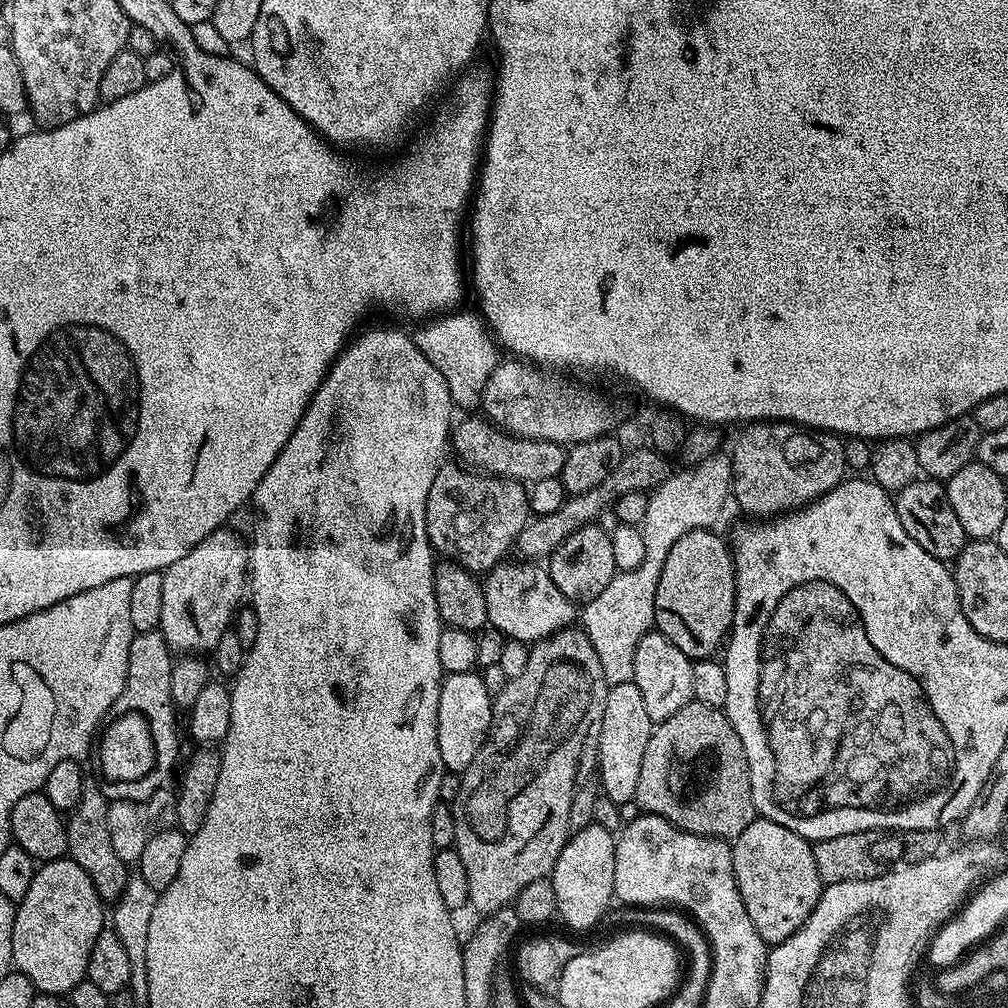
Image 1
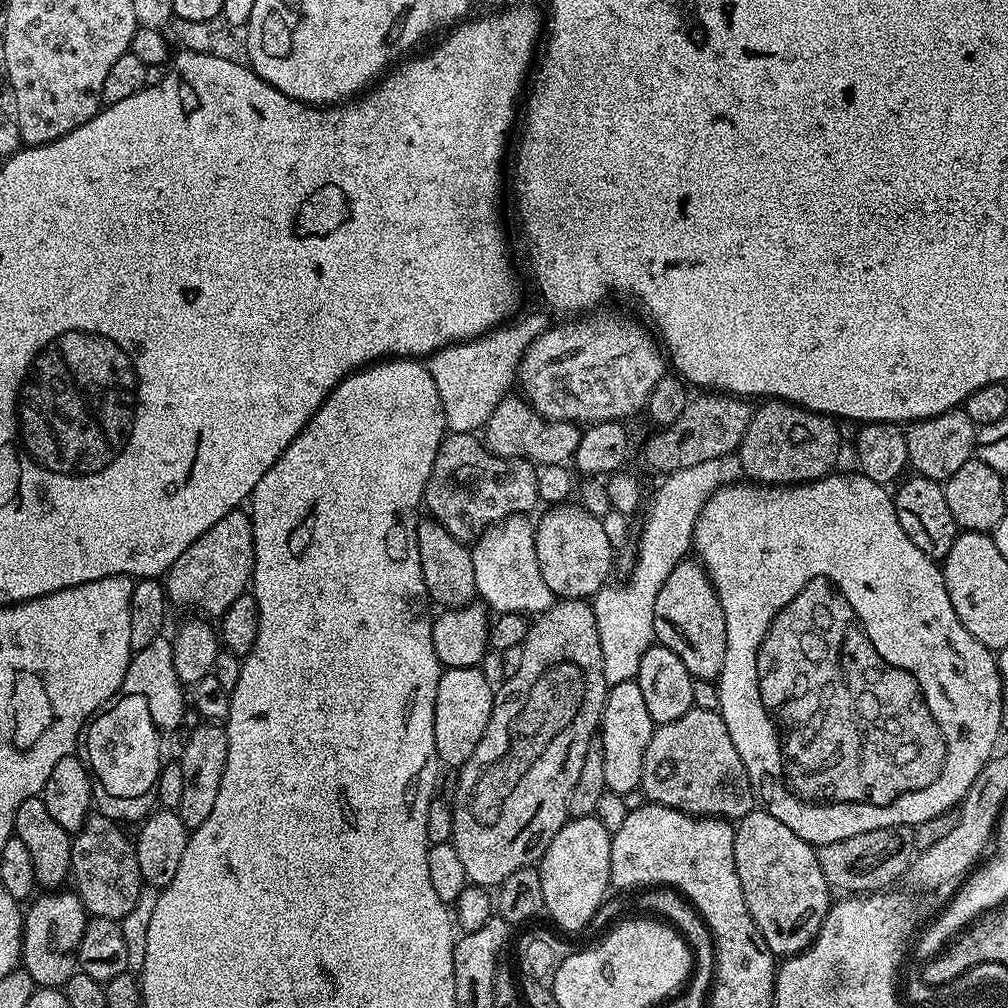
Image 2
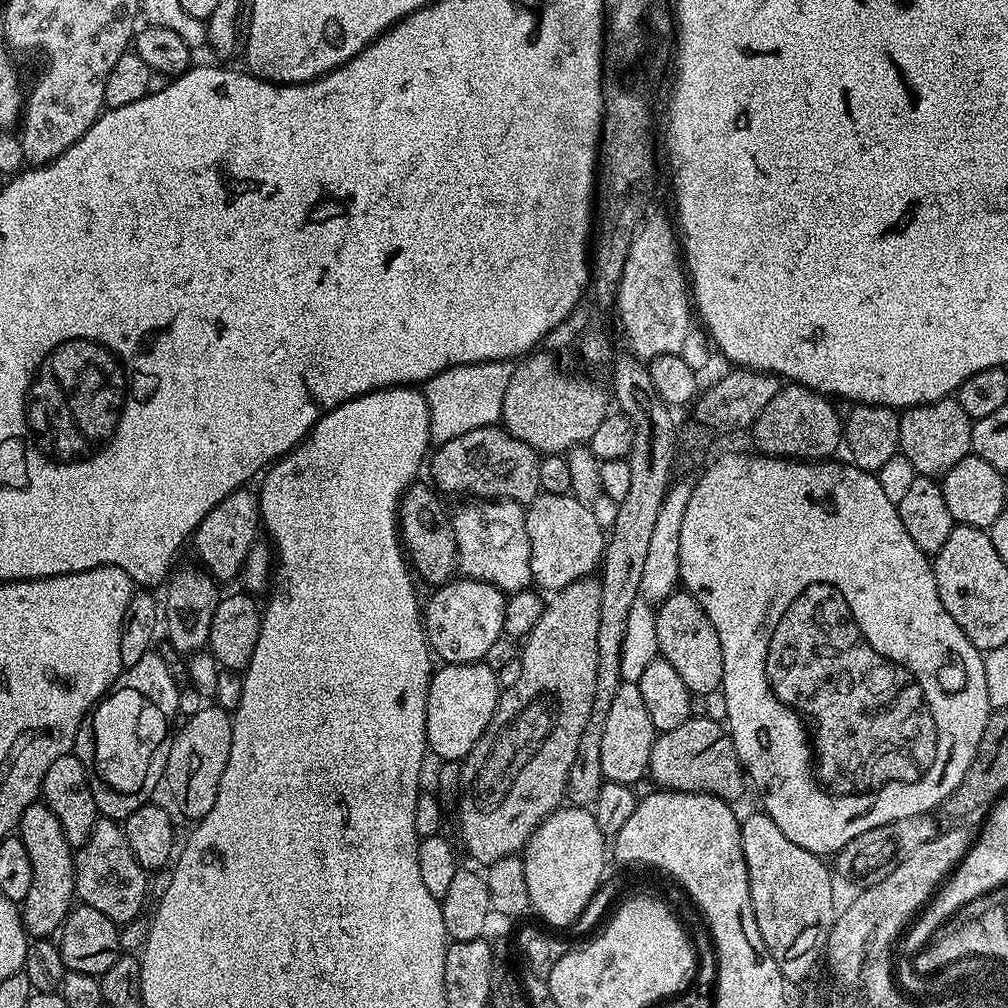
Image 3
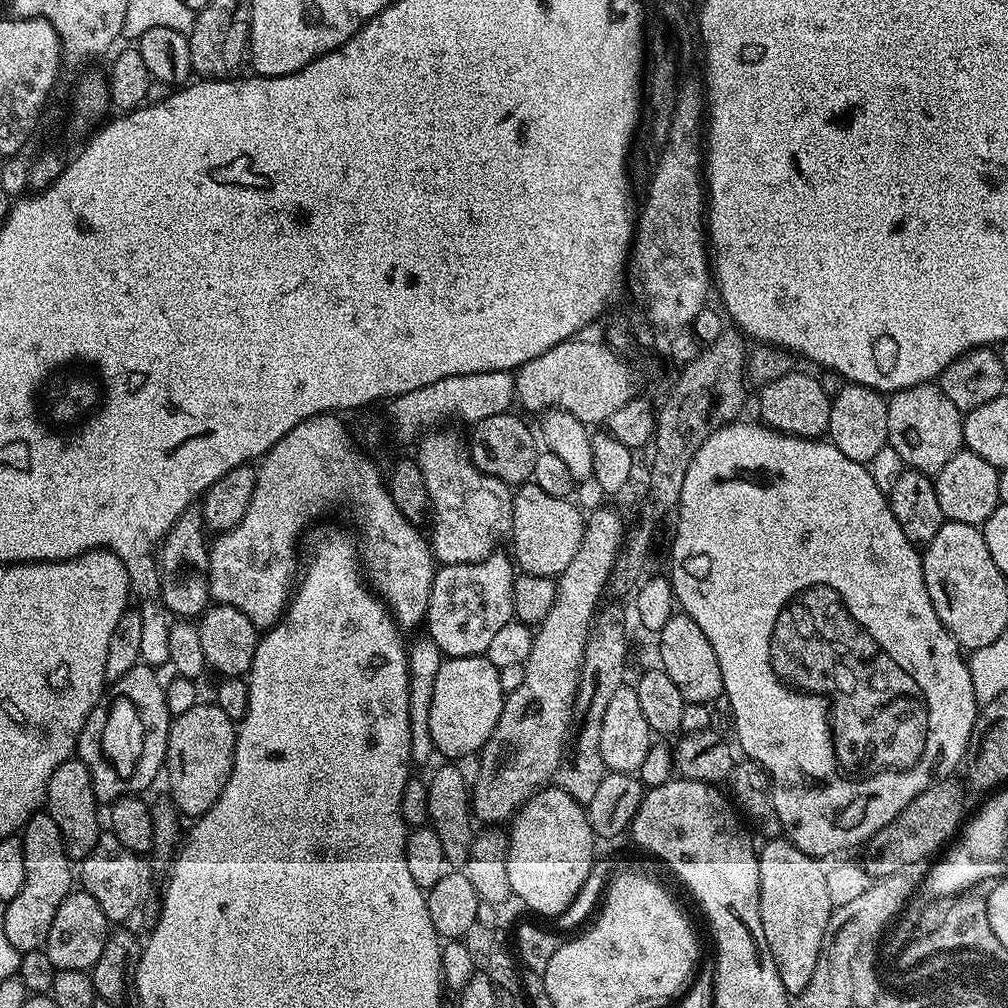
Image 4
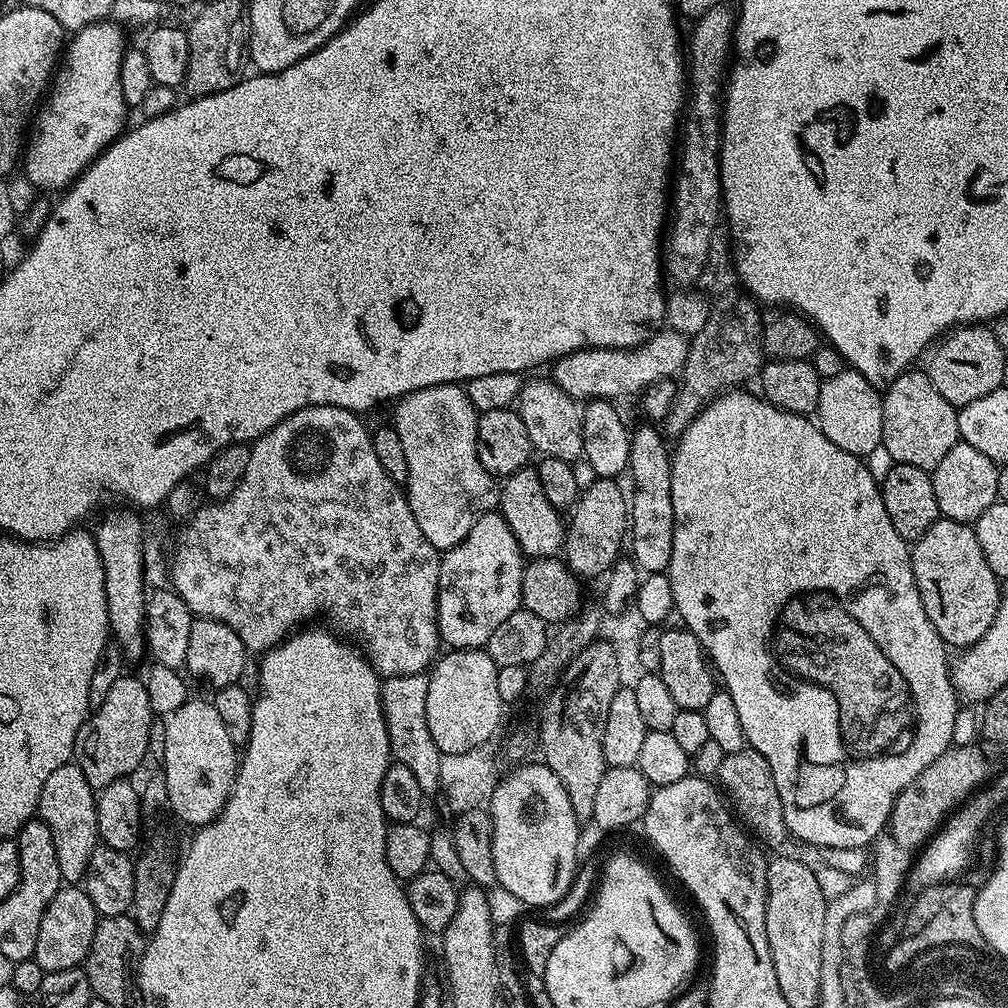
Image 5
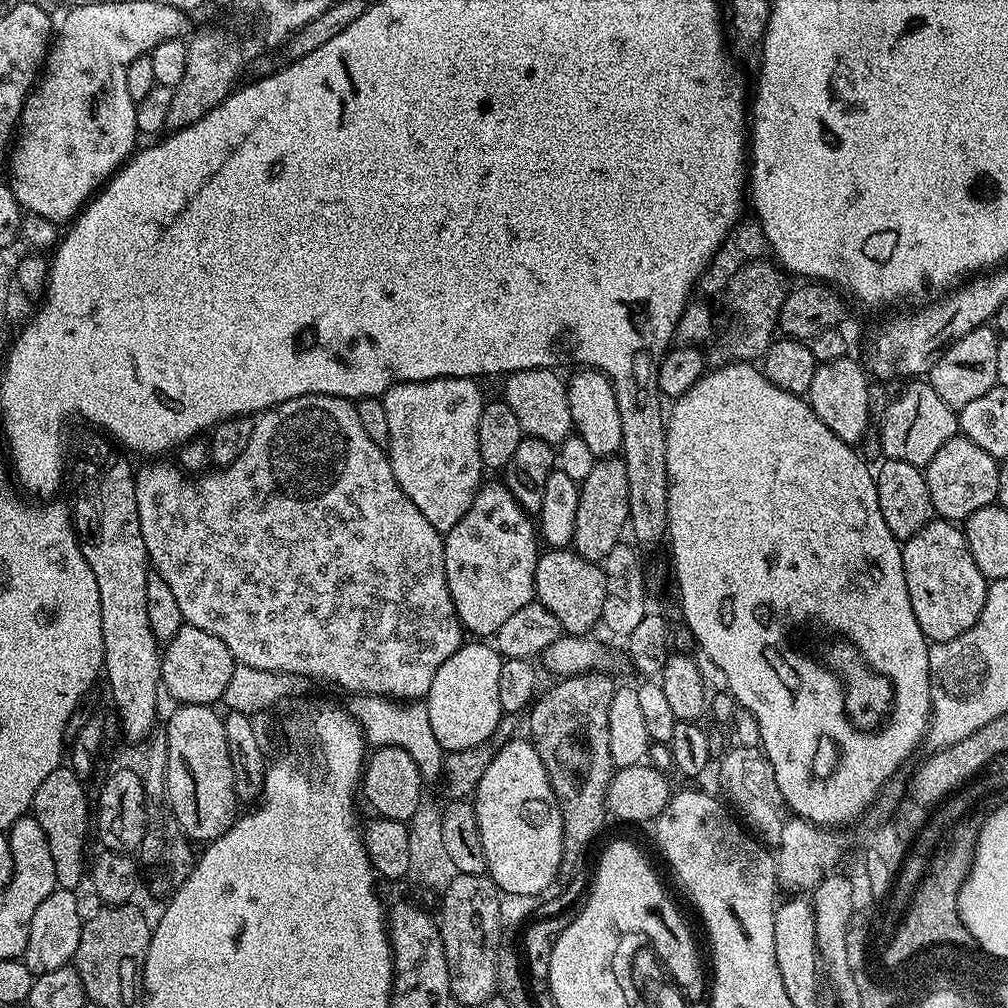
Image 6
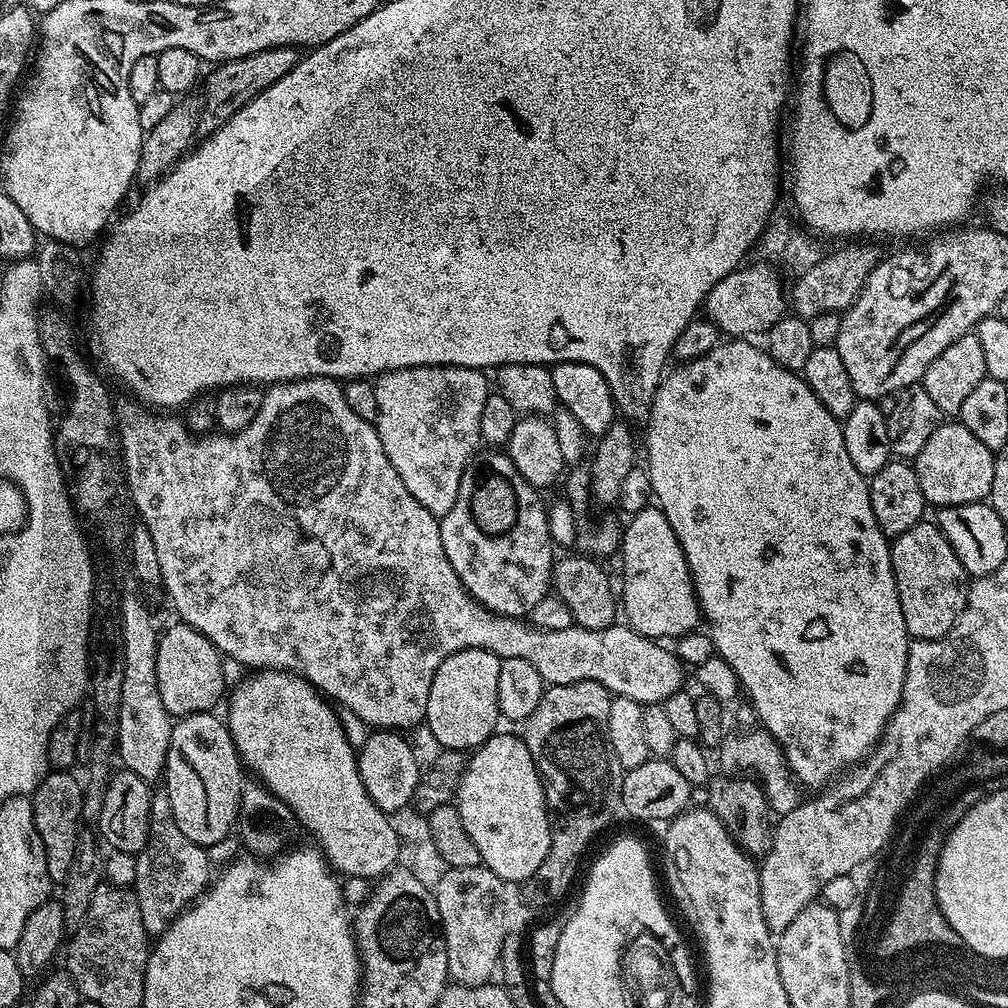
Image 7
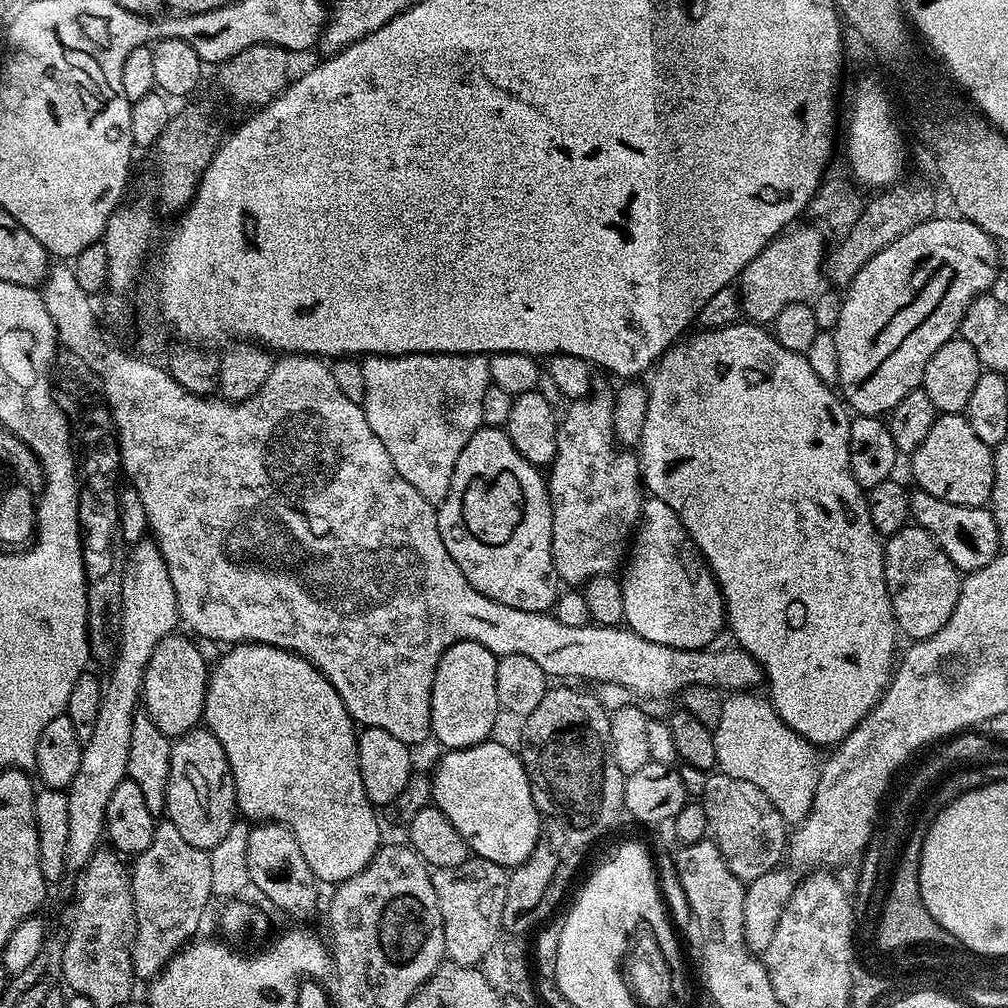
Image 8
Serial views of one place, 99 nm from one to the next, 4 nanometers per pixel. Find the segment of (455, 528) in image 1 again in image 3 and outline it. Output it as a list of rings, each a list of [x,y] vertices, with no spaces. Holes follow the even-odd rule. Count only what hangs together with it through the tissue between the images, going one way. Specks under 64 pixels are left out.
[[[486,425],[458,434],[452,441],[439,445],[435,452],[430,460],[430,468],[432,464],[432,472],[440,483],[438,488],[441,493],[465,492],[468,498],[516,500],[525,506],[541,493],[541,453],[535,452],[526,442],[514,438],[503,426]]]

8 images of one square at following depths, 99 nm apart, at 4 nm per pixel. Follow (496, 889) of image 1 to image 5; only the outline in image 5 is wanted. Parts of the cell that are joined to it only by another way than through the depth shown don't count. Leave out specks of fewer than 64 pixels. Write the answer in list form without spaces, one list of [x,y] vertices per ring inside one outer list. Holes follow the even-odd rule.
[[[597,478],[594,486],[579,493],[579,499],[571,509],[572,521],[569,519],[566,524],[562,559],[576,576],[603,577],[621,555],[620,543],[623,540],[625,543],[630,532],[630,500],[618,485],[616,480]]]

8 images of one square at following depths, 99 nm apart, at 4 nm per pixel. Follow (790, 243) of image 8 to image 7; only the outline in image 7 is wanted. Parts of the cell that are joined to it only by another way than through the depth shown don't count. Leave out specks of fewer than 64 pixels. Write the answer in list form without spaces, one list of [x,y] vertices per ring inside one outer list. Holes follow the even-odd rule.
[[[767,262],[755,263],[741,266],[726,274],[726,278],[715,284],[704,299],[702,308],[707,319],[718,325],[725,337],[756,338],[759,332],[760,335],[768,333],[774,322],[778,322],[781,316],[785,315],[786,284],[784,288],[783,282],[780,281],[781,273]]]

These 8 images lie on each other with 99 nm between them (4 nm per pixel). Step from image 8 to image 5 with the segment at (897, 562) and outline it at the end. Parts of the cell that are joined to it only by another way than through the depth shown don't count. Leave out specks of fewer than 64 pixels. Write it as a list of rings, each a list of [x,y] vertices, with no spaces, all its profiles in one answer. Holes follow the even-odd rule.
[[[938,519],[922,538],[914,541],[910,551],[922,610],[926,610],[926,618],[934,622],[934,630],[938,630],[945,645],[963,650],[978,642],[978,638],[990,630],[990,622],[994,622],[1000,609],[1002,581],[986,563],[975,527],[957,520]]]

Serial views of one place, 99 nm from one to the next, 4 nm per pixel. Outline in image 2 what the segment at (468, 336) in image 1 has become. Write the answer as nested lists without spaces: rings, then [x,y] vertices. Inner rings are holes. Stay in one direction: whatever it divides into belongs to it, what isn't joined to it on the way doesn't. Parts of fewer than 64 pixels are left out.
[[[532,314],[517,322],[500,325],[499,328],[485,332],[469,341],[449,344],[429,357],[426,367],[434,380],[434,386],[437,387],[438,396],[442,401],[445,427],[451,433],[475,433],[483,429],[484,425],[488,423],[490,414],[494,412],[494,407],[498,406],[498,402],[511,391],[510,386],[513,387],[515,383],[516,370],[526,350],[550,326],[550,320],[547,320],[542,314]]]

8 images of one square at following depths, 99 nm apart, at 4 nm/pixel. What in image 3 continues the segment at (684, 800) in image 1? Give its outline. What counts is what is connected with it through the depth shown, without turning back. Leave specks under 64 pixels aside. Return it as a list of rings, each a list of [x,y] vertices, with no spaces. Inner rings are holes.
[[[693,715],[682,726],[657,735],[648,763],[648,776],[653,785],[669,792],[701,792],[736,802],[744,792],[746,773],[740,766],[727,727],[712,719]]]

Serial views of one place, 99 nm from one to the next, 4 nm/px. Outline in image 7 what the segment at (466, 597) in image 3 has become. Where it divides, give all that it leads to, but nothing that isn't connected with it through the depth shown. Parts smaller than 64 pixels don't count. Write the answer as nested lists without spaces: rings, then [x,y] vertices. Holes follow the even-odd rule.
[[[484,450],[472,457],[462,474],[458,498],[445,516],[439,517],[442,550],[458,574],[464,589],[482,606],[503,616],[527,617],[550,595],[554,543],[548,526],[548,509],[540,501],[541,493],[522,474],[504,450]]]

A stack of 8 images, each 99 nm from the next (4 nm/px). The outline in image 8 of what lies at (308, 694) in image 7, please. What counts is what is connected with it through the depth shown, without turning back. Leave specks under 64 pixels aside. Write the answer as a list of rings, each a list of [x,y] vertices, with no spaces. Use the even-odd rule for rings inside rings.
[[[234,644],[223,653],[211,669],[208,678],[208,693],[204,703],[204,719],[209,732],[222,742],[222,750],[226,750],[226,758],[230,762],[230,770],[236,787],[236,807],[239,815],[248,822],[271,822],[284,824],[298,838],[298,846],[302,848],[302,854],[310,866],[312,873],[316,875],[321,885],[335,886],[354,878],[364,867],[372,861],[374,854],[382,847],[380,839],[381,821],[376,821],[377,809],[368,800],[366,790],[362,786],[362,774],[358,766],[358,735],[357,725],[351,714],[346,710],[338,690],[303,656],[294,652],[288,652],[278,646],[269,644]]]

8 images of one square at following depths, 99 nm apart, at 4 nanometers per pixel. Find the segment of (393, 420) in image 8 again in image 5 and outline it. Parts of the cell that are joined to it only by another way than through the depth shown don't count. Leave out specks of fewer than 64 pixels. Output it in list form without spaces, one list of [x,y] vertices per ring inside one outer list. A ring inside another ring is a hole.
[[[439,384],[422,390],[414,390],[408,396],[400,397],[396,408],[394,427],[406,454],[408,479],[406,495],[408,505],[418,522],[418,530],[426,534],[426,542],[437,550],[458,546],[470,534],[474,522],[480,516],[493,511],[498,504],[498,484],[482,466],[476,449],[476,417],[478,411],[471,402],[467,391],[460,384]]]

